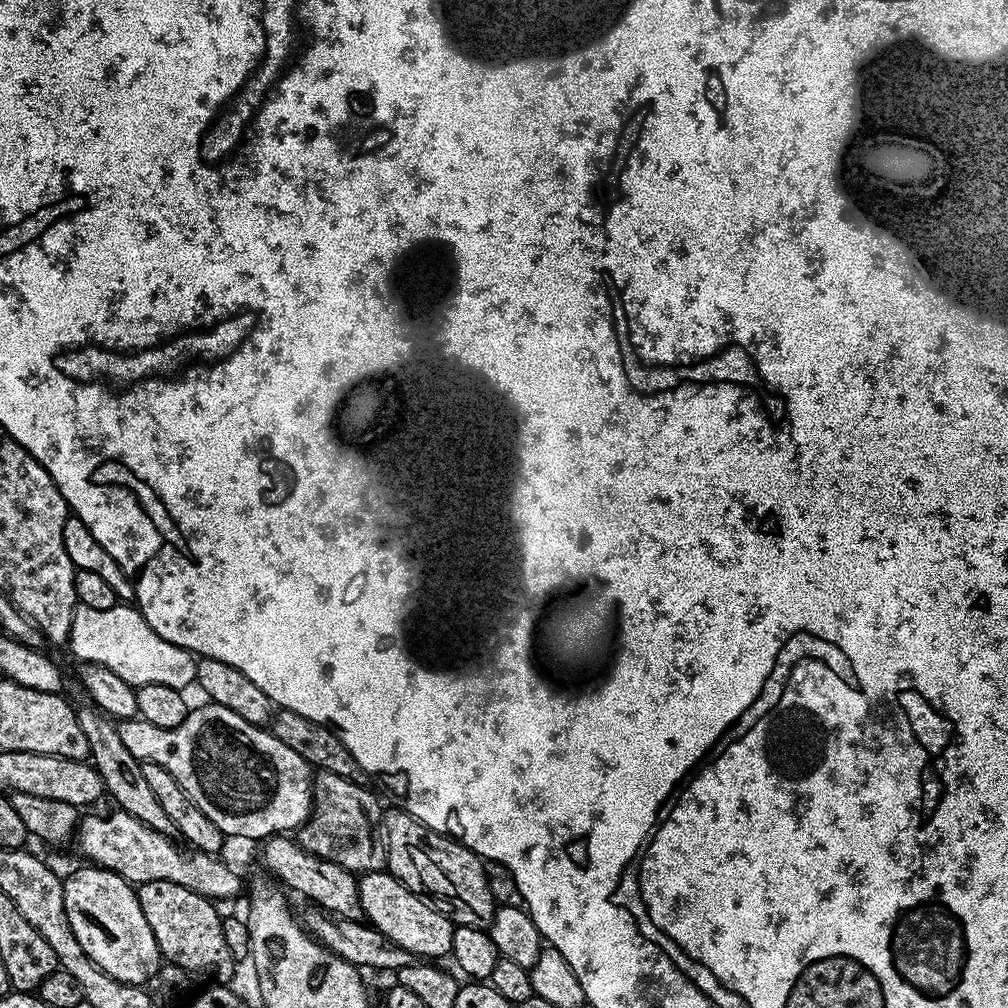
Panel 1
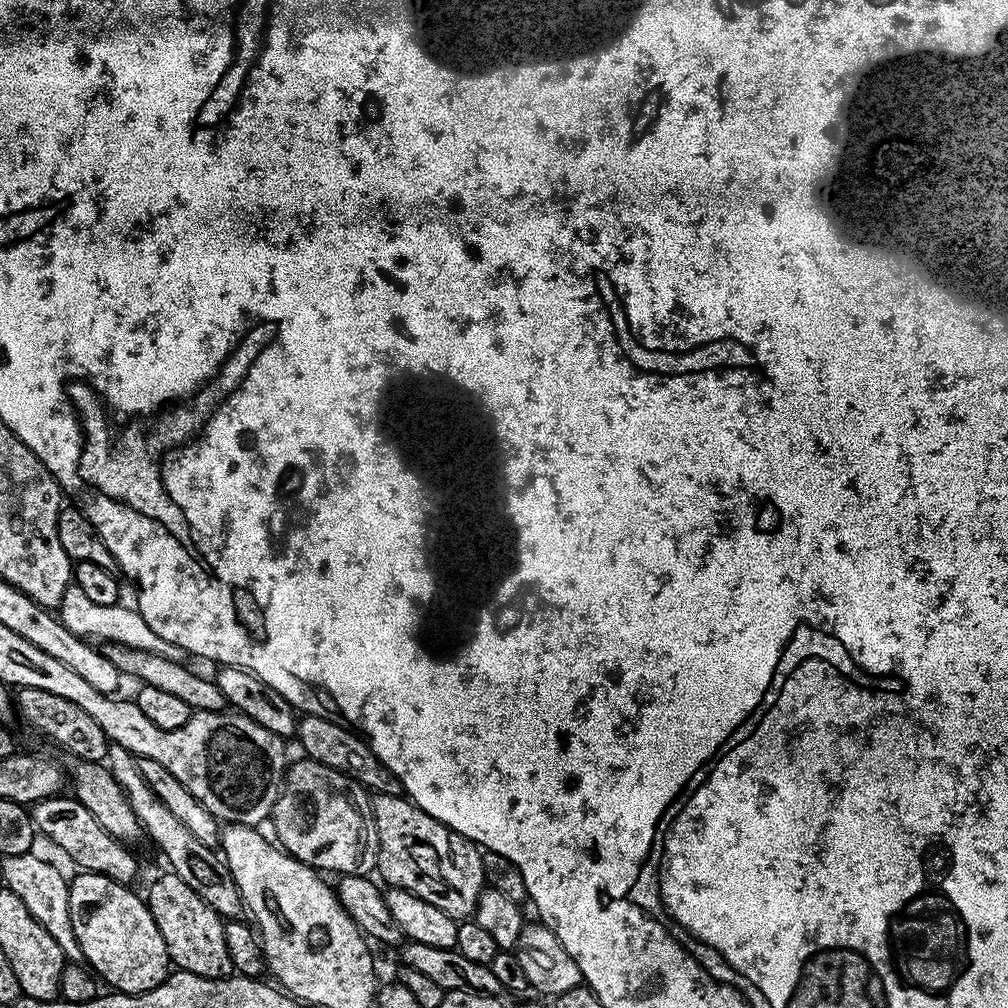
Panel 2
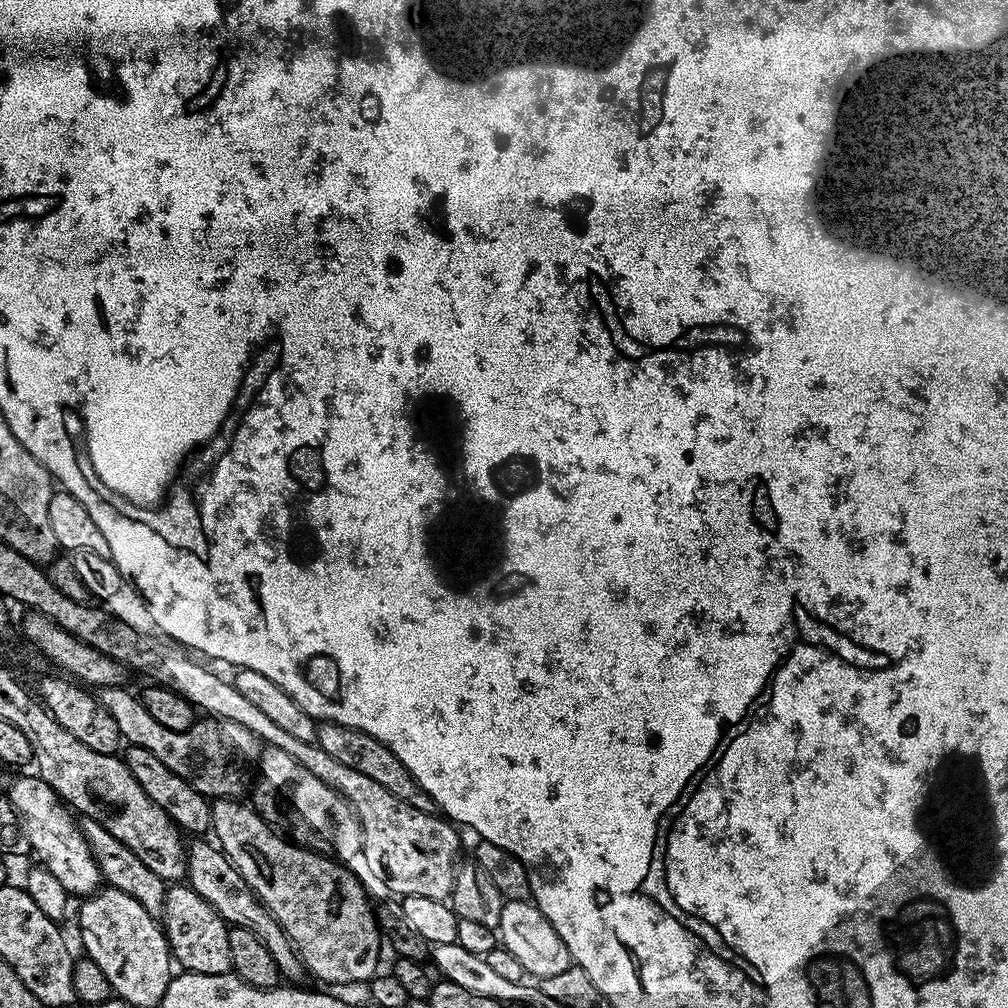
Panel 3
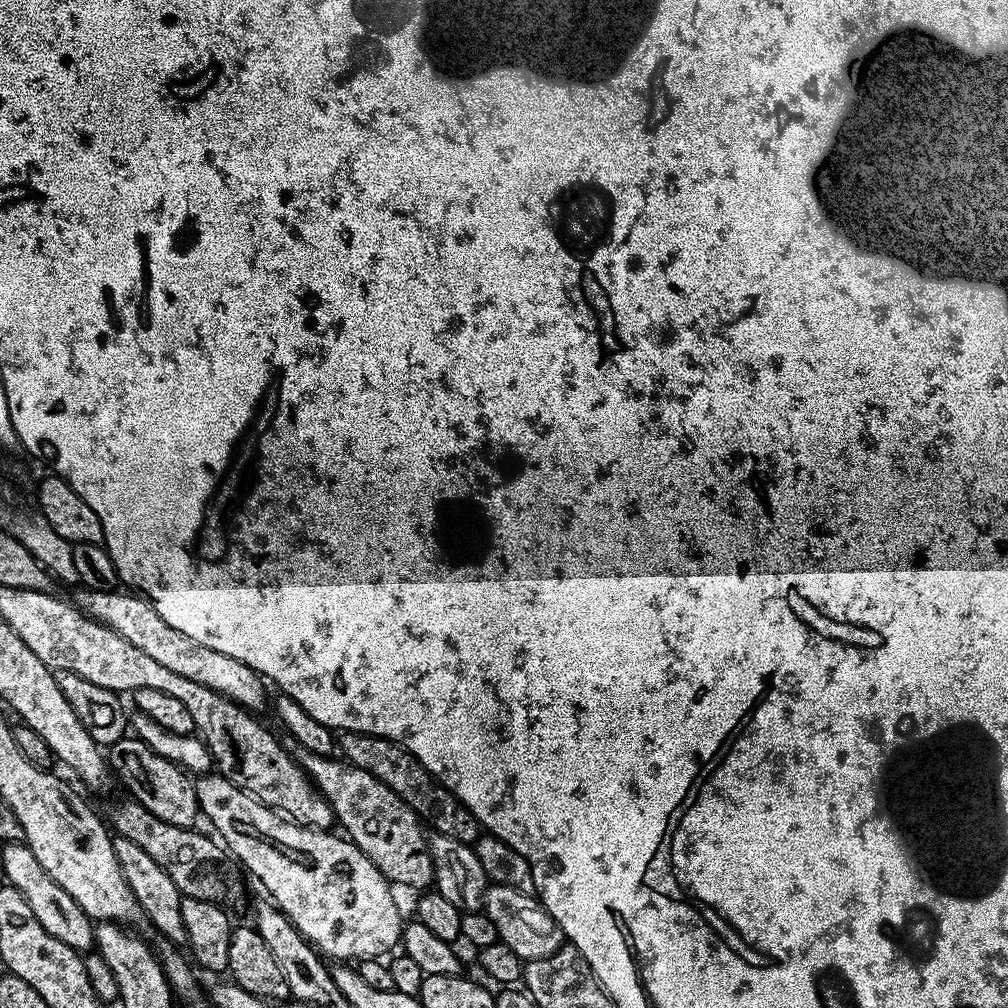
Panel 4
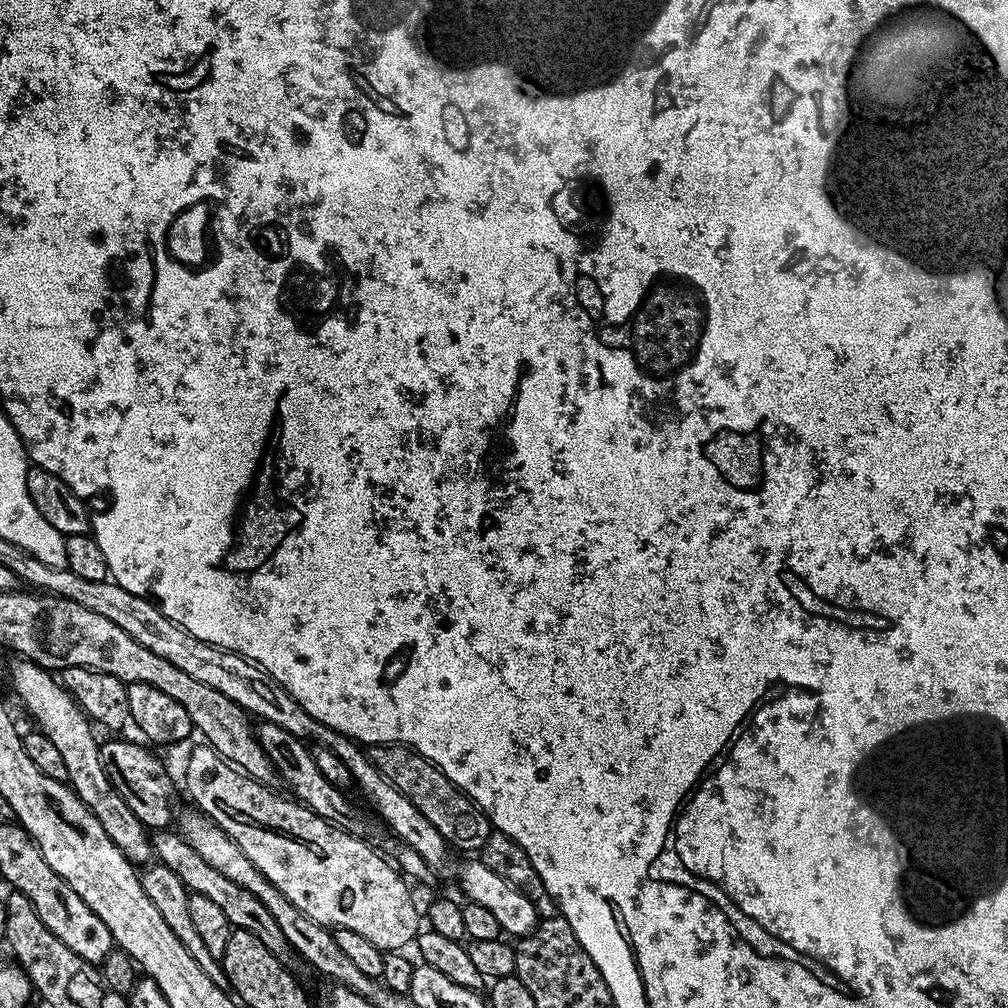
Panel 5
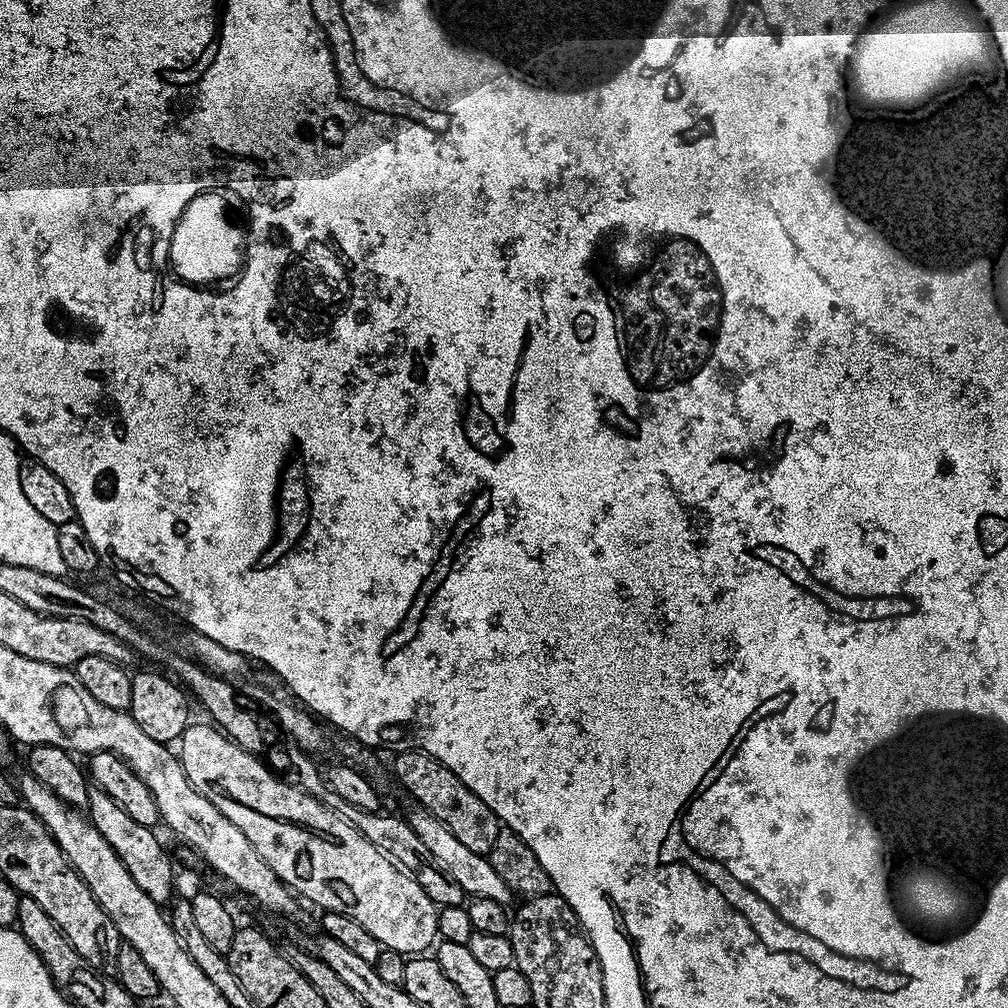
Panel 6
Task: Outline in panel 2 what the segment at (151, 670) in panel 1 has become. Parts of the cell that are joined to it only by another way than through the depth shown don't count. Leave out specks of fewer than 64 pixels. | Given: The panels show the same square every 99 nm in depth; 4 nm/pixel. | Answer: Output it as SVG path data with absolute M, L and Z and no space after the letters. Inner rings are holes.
M73 582L68 585L66 594L62 594L58 615L66 626L66 630L70 630L76 636L91 638L96 642L123 644L125 648L137 648L154 654L162 654L171 660L183 661L185 659L186 653L182 649L158 638L158 634L154 634L154 630L146 626L146 622L135 607L124 607L123 603L98 606L98 602L90 602L90 598L86 598L86 594L82 594L79 586Z

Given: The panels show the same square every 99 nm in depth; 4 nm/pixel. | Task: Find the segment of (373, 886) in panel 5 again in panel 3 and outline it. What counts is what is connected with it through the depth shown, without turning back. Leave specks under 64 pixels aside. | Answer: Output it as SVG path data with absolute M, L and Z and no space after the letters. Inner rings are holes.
M236 798L213 799L210 804L211 831L216 831L215 839L220 851L226 853L228 861L242 874L242 878L246 878L257 898L268 907L268 913L279 922L284 933L292 940L305 969L328 984L371 981L378 972L376 963L380 960L382 929L377 913L372 913L372 908L368 905L368 896L364 893L359 878L348 869L351 867L292 843L279 831L274 830L271 824L265 822L255 808L247 803L240 803L244 802Z

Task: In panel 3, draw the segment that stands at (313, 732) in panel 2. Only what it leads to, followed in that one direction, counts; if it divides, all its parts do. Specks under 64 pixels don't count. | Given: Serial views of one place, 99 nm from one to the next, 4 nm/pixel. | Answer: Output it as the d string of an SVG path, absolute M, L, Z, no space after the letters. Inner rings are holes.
M324 722L316 729L316 743L320 744L322 750L326 750L326 754L332 755L336 761L350 766L350 770L358 770L358 774L366 774L366 778L378 782L378 786L386 786L386 790L390 790L390 794L394 794L394 798L402 798L402 802L410 802L410 806L423 812L435 813L437 811L437 806L430 798L430 794L426 794L426 790L422 790L422 786L418 786L418 782L412 777L410 770L406 770L406 766L402 766L402 762L398 762L395 754L385 744L378 742L378 738L374 738L362 730L354 730L350 726Z

